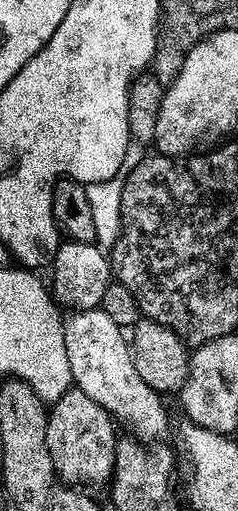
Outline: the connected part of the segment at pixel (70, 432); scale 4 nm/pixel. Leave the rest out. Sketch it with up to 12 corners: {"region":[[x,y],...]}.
{"region":[[85,392],[47,411],[55,477],[106,487],[115,471],[116,423]]}

